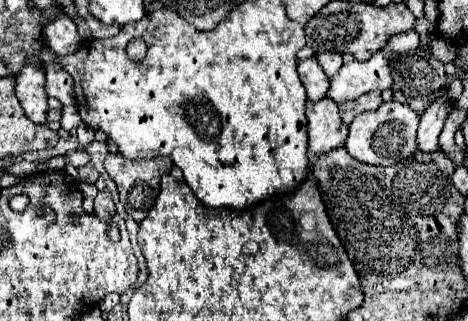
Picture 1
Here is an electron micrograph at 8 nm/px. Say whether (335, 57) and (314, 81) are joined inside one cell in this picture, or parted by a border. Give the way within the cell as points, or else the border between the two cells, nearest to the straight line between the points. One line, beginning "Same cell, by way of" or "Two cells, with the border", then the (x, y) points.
Two cells, with the border (315, 57), (318, 60), (318, 63), (321, 65), (321, 68), (323, 68), (323, 70), (325, 71), (325, 74), (331, 79)

